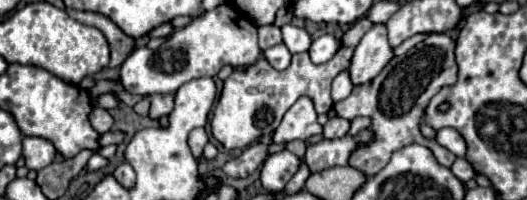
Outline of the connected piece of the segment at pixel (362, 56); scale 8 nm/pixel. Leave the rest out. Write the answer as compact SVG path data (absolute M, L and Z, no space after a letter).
M375 24L355 48L349 74L355 86L371 82L393 58L393 48L387 40L385 24Z

